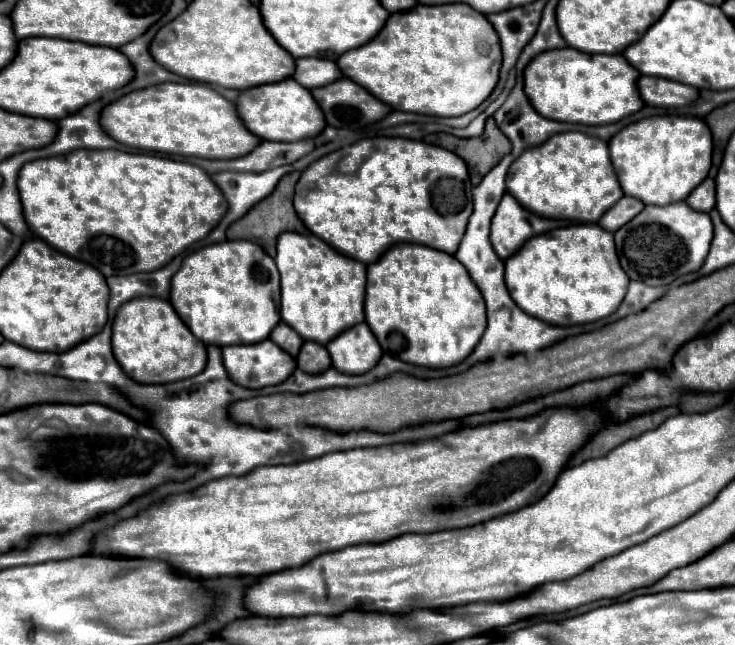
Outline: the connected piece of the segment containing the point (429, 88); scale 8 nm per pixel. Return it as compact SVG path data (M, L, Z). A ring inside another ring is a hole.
M417 4L407 12L391 14L375 40L369 40L367 44L363 44L363 48L353 48L351 52L345 52L343 56L339 56L337 64L343 76L367 88L367 92L383 100L393 110L429 116L461 116L477 108L497 86L501 48L499 36L495 28L491 28L489 20L467 4Z

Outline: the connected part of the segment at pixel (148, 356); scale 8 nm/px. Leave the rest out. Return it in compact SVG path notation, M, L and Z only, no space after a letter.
M141 296L119 308L113 322L113 354L127 376L143 384L167 384L197 376L207 364L205 344L179 318L169 300Z

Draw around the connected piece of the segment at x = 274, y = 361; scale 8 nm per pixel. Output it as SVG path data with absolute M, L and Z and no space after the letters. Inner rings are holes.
M263 340L259 344L251 346L227 346L223 348L223 362L233 382L245 386L245 388L265 388L285 382L293 370L295 370L295 358L289 352L283 352L273 340Z

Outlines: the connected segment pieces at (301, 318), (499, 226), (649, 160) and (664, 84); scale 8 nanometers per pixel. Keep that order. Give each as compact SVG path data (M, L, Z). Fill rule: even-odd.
M283 232L277 238L277 268L281 272L281 320L287 322L303 340L313 340L319 344L331 342L343 330L365 320L363 300L365 300L365 270L363 262L357 262L329 244L325 244L315 234L299 234L299 232Z
M505 194L491 220L491 244L499 258L507 260L507 256L515 254L527 242L527 238L569 224L569 220L543 220L543 216L531 216L531 212L519 208L519 202L511 194Z
M667 114L627 124L609 140L609 152L627 196L635 196L643 200L643 204L665 206L685 200L693 188L707 178L713 144L703 118Z
M639 76L639 94L643 102L659 108L683 108L697 98L695 88L673 80L659 80L657 76Z

